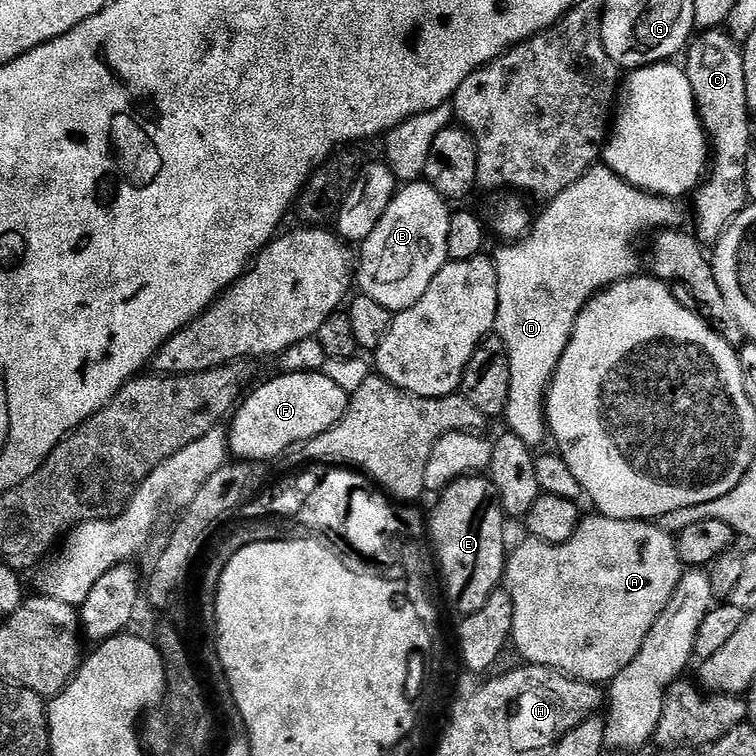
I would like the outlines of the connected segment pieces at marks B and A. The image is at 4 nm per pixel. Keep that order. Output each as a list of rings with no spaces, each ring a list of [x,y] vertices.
[[[423,182],[405,183],[390,202],[386,214],[382,214],[378,226],[374,226],[374,234],[370,234],[370,238],[363,241],[359,249],[358,267],[354,272],[358,288],[360,284],[359,291],[374,298],[374,302],[381,306],[386,306],[393,314],[414,306],[414,302],[418,302],[418,298],[426,294],[426,286],[434,282],[438,270],[442,270],[442,266],[449,261],[446,238],[450,231],[451,217],[449,201],[442,199],[438,190]]]
[[[599,514],[585,515],[576,532],[566,542],[561,544],[547,544],[541,540],[524,538],[524,541],[516,549],[509,551],[504,565],[503,587],[508,593],[514,606],[514,618],[512,619],[511,647],[516,647],[516,652],[521,656],[521,661],[537,664],[543,668],[553,668],[566,676],[572,676],[576,680],[586,680],[591,684],[607,685],[627,664],[629,664],[642,648],[642,642],[650,634],[654,622],[671,605],[672,595],[678,586],[680,579],[684,577],[686,568],[680,562],[680,555],[676,552],[675,535],[660,530],[657,524],[647,520],[615,520],[609,516]]]

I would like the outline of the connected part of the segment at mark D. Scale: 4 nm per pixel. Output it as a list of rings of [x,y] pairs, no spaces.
[[[593,166],[588,169],[586,174],[582,174],[582,178],[578,178],[578,182],[574,182],[574,186],[570,186],[566,190],[562,190],[562,194],[558,194],[553,200],[547,201],[543,205],[544,213],[537,215],[533,219],[531,229],[527,236],[522,240],[505,243],[497,250],[494,255],[494,263],[496,266],[496,285],[498,286],[498,302],[496,303],[496,326],[495,331],[502,338],[504,349],[508,351],[508,361],[510,362],[510,398],[506,402],[506,410],[502,417],[503,423],[506,422],[507,431],[513,432],[522,442],[526,442],[528,447],[536,450],[545,439],[549,439],[548,417],[546,415],[546,397],[548,394],[548,385],[552,382],[552,375],[556,372],[558,362],[562,358],[562,354],[570,338],[572,337],[572,327],[576,325],[578,314],[588,305],[589,300],[596,295],[597,292],[608,288],[612,284],[616,284],[619,280],[627,280],[637,275],[636,268],[636,252],[632,249],[632,243],[639,238],[643,232],[651,233],[653,230],[664,230],[669,227],[668,224],[672,220],[672,204],[671,199],[662,196],[652,196],[648,192],[643,192],[637,188],[631,188],[625,180],[619,180],[611,170],[603,166]]]

